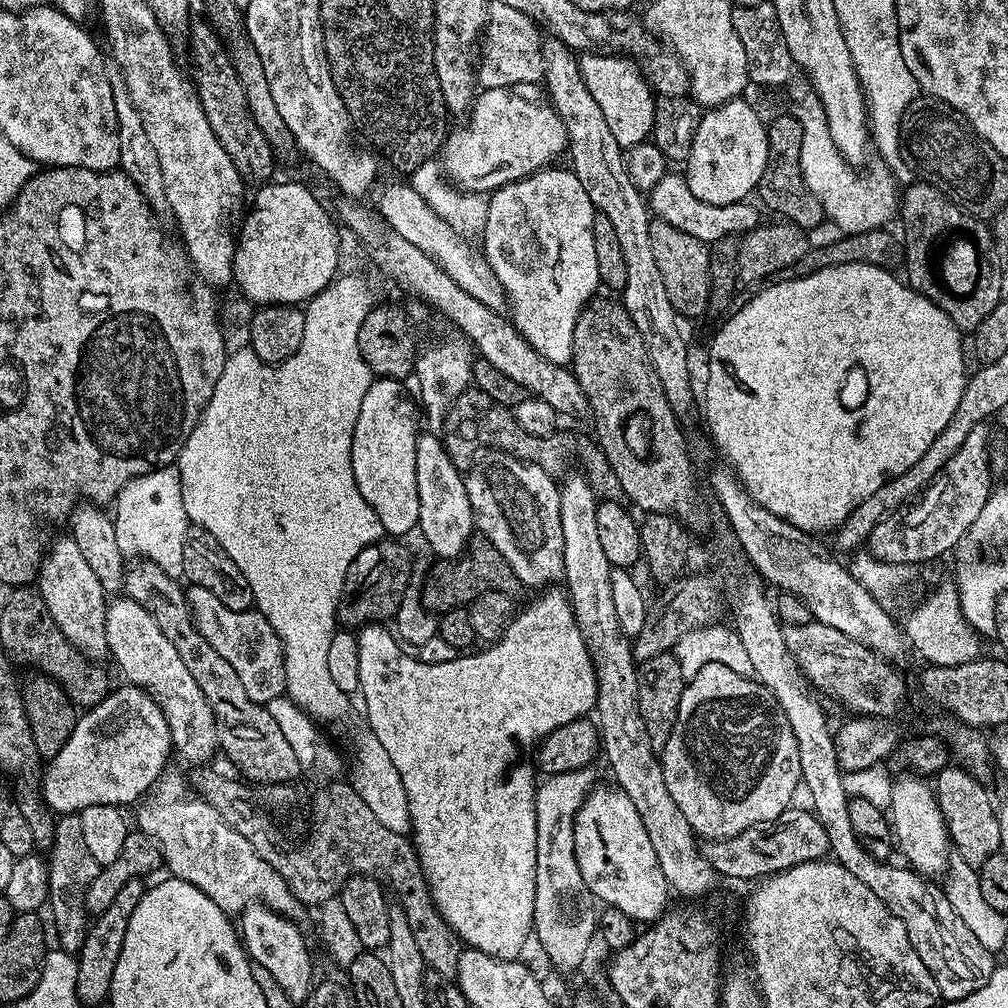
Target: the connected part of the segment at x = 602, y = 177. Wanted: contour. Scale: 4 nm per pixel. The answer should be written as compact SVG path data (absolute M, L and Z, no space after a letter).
M555 38L544 40L542 84L548 87L547 99L566 126L566 156L572 159L570 171L582 182L582 190L590 194L590 202L597 212L606 214L618 233L622 255L626 257L626 286L622 289L624 309L642 334L670 406L677 417L684 418L692 408L692 368L688 365L688 344L680 333L681 321L670 306L670 298L666 298L666 286L662 286L662 274L658 274L658 262L654 262L654 250L650 250L649 205L627 172L625 149L614 139L598 102L594 102L590 90L586 90L586 82L582 82L577 53Z

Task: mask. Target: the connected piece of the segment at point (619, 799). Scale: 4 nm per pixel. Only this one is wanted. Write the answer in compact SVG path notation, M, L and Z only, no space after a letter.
M619 786L600 787L593 787L576 812L574 858L578 858L578 870L582 870L582 878L586 886L601 905L616 907L635 922L641 920L655 922L670 908L668 905L670 889L658 866L658 854L654 854L654 846L646 834L646 826L642 826L642 818L638 818L638 810L634 810L634 802L630 802L628 795Z

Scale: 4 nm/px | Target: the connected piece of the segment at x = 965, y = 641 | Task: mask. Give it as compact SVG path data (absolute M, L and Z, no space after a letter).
M951 583L940 584L912 613L908 621L902 624L902 632L907 643L916 647L916 652L929 665L941 668L942 666L958 666L969 660L977 659L977 633L966 622L960 609L960 595L956 593Z

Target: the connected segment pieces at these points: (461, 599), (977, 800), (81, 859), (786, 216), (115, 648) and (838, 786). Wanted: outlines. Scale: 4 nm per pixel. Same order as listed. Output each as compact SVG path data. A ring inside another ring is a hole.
M473 535L465 552L456 560L441 560L428 572L424 584L421 583L421 600L427 611L443 614L452 608L467 607L476 597L488 591L500 591L508 597L517 597L524 587L513 572L505 570L504 560L500 558L494 544L484 535Z
M947 766L937 772L934 776L934 791L941 814L948 825L948 839L955 853L966 862L970 862L972 868L979 870L986 858L1000 850L997 805L994 800L992 804L987 790L971 776L972 772L967 767L959 767Z
M64 814L55 821L52 843L46 852L46 863L48 865L48 899L46 904L49 909L52 907L52 920L56 923L56 936L60 939L59 947L65 952L79 953L90 923L89 913L85 911L84 906L86 890L90 886L90 882L94 882L94 878L100 873L102 867L98 862L94 862L94 857L90 855L90 849L86 847L79 815Z
M791 114L776 116L767 125L768 130L768 161L766 170L760 179L758 189L759 203L765 209L777 212L777 217L783 218L789 224L797 224L805 230L813 230L820 223L825 223L826 217L822 210L822 202L814 198L810 186L806 186L802 174L802 126Z
M120 594L107 601L105 610L105 636L108 643L107 655L120 667L120 672L125 676L129 685L143 688L149 696L153 697L164 716L168 720L168 729L172 735L172 747L177 753L181 752L191 763L196 766L203 765L212 755L217 755L218 741L216 738L216 719L194 678L190 678L190 670L182 663L182 658L178 655L178 650L174 650L173 644L168 641L166 634L158 630L158 622L138 606L138 602L128 599Z
M814 701L798 708L790 708L788 720L796 722L795 736L799 752L800 776L803 787L807 788L812 800L813 811L826 830L828 847L833 859L848 870L858 882L870 886L878 898L895 916L902 918L902 926L906 926L906 934L910 938L910 946L922 958L922 962L930 970L936 983L936 992L945 1001L961 1000L977 992L990 978L997 967L997 961L970 929L954 914L954 906L944 897L943 887L931 879L921 876L908 866L895 868L892 862L875 860L861 846L850 823L848 801L850 797L842 787L843 771L837 760L833 731L829 730L821 705Z

